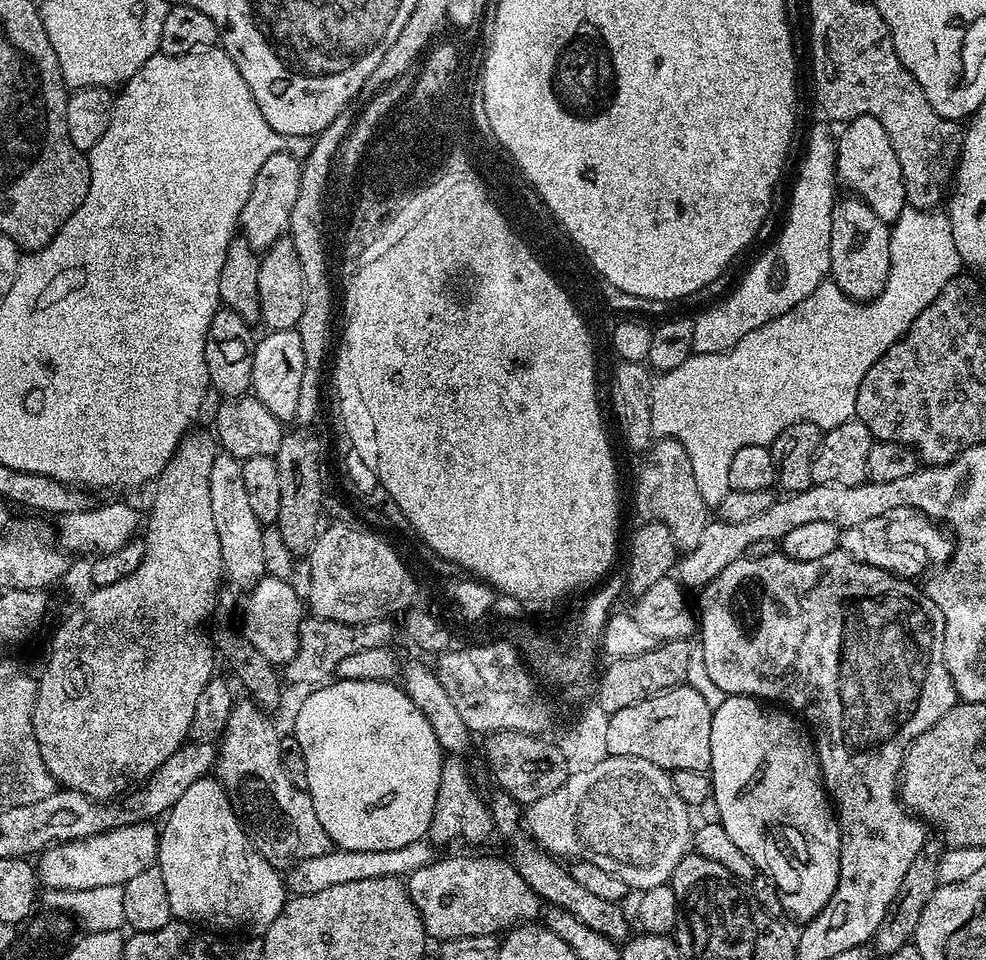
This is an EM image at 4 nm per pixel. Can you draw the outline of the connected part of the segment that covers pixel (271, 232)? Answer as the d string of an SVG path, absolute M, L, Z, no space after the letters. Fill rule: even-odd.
M285 150L278 154L270 154L270 158L262 162L262 170L258 170L258 178L254 178L254 190L250 198L246 198L246 206L242 206L238 228L246 242L250 242L250 246L258 254L263 253L275 240L281 239L290 226L290 213L294 210L302 165L290 152Z

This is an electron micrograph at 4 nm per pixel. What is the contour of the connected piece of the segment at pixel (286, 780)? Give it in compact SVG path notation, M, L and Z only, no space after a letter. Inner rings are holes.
M251 699L233 703L230 718L218 740L214 776L226 790L232 809L253 846L273 864L291 866L298 860L318 858L318 854L333 851L334 845L326 830L322 830L322 822L318 822L314 802L307 791L296 788L282 767L282 732L268 716L271 715Z

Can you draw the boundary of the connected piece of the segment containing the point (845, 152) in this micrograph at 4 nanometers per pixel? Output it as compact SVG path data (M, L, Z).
M859 116L843 125L844 133L839 133L836 141L836 179L848 187L851 195L865 200L882 218L893 225L899 220L906 207L906 186L902 178L902 166L898 166L898 154L890 146L890 138L878 118Z

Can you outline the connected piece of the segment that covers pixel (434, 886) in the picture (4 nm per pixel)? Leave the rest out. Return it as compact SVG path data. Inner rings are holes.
M448 856L445 860L433 859L432 863L414 870L406 877L410 902L418 910L424 931L433 941L443 942L463 936L496 936L505 930L535 921L542 912L542 901L518 874L507 859L491 860L488 856Z

